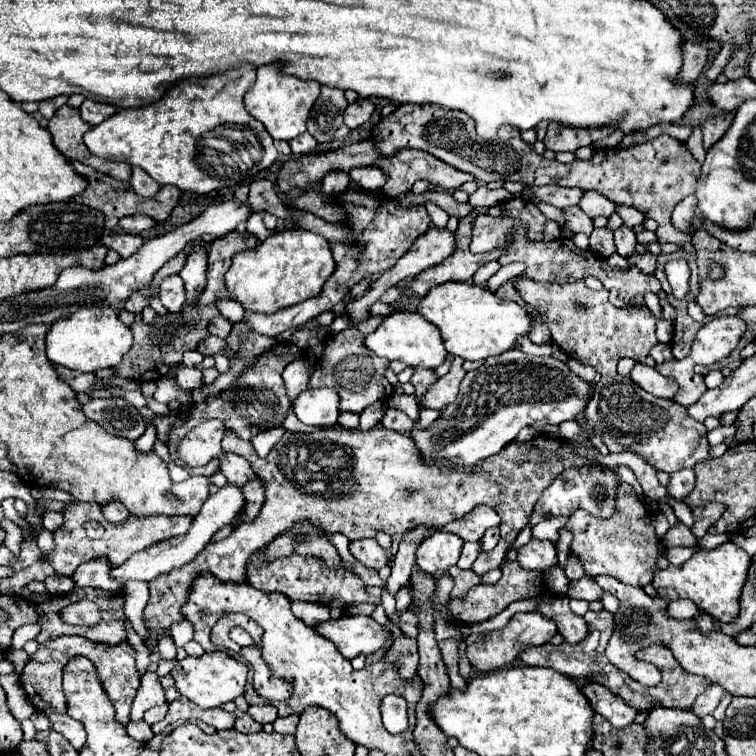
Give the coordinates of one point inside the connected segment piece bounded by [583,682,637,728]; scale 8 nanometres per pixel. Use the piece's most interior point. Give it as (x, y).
(615, 710)

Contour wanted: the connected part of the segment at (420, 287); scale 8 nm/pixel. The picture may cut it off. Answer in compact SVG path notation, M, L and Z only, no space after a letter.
M473 214L465 216L457 228L457 250L445 258L445 262L423 270L417 278L413 278L405 288L411 290L415 296L425 296L433 284L443 282L469 282L479 266L487 264L489 260L497 260L501 254L497 250L487 254L471 254L471 230L473 230Z

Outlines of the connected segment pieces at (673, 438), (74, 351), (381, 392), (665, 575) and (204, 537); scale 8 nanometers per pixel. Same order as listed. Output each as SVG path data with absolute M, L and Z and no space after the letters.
M613 376L601 378L595 384L593 398L585 408L585 424L581 426L577 420L563 422L559 432L565 440L575 440L581 434L599 434L609 452L633 452L647 460L653 468L663 472L679 472L683 468L693 468L699 462L713 460L711 444L707 440L707 428L699 422L693 422L685 408L677 414L671 410L671 402L665 398L655 398L645 394L641 386L637 386L629 376Z
M81 306L69 318L59 318L47 332L47 358L79 372L95 372L99 368L115 368L123 354L133 346L133 332L119 320L119 314L109 306Z
M369 316L361 324L325 338L323 356L319 358L319 362L315 364L315 368L311 372L309 388L319 388L319 386L335 388L339 394L339 404L341 404L339 410L341 412L345 412L345 410L363 412L369 404L373 404L377 400L387 400L393 394L393 388L385 378L385 370L389 366L389 360L377 358L377 354L373 354L365 346L365 338L373 330L377 330L377 326L385 322L385 318L387 316Z
M725 542L713 550L697 550L685 564L669 566L653 578L655 590L675 590L677 598L687 598L697 604L699 610L709 612L721 622L733 622L739 614L739 594L745 586L745 574L749 570L751 556L733 542Z
M227 484L223 488L219 488L217 494L211 494L207 498L207 502L203 504L201 512L193 518L193 524L189 528L187 534L181 534L181 536L173 536L173 538L165 538L137 554L133 554L125 564L113 568L113 578L117 578L119 582L127 582L127 580L143 580L143 582L151 582L153 578L161 576L161 574L167 574L171 570L177 570L181 566L185 566L191 558L195 558L203 548L205 544L211 540L211 536L223 528L225 524L231 524L233 518L243 510L245 506L245 496L243 496L243 490L239 486L233 486L233 484Z

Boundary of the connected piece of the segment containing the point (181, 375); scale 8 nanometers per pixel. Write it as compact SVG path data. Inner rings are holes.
M187 366L179 368L175 380L181 386L181 390L185 390L185 392L191 392L191 390L203 386L203 374L195 372L195 368L187 368Z

